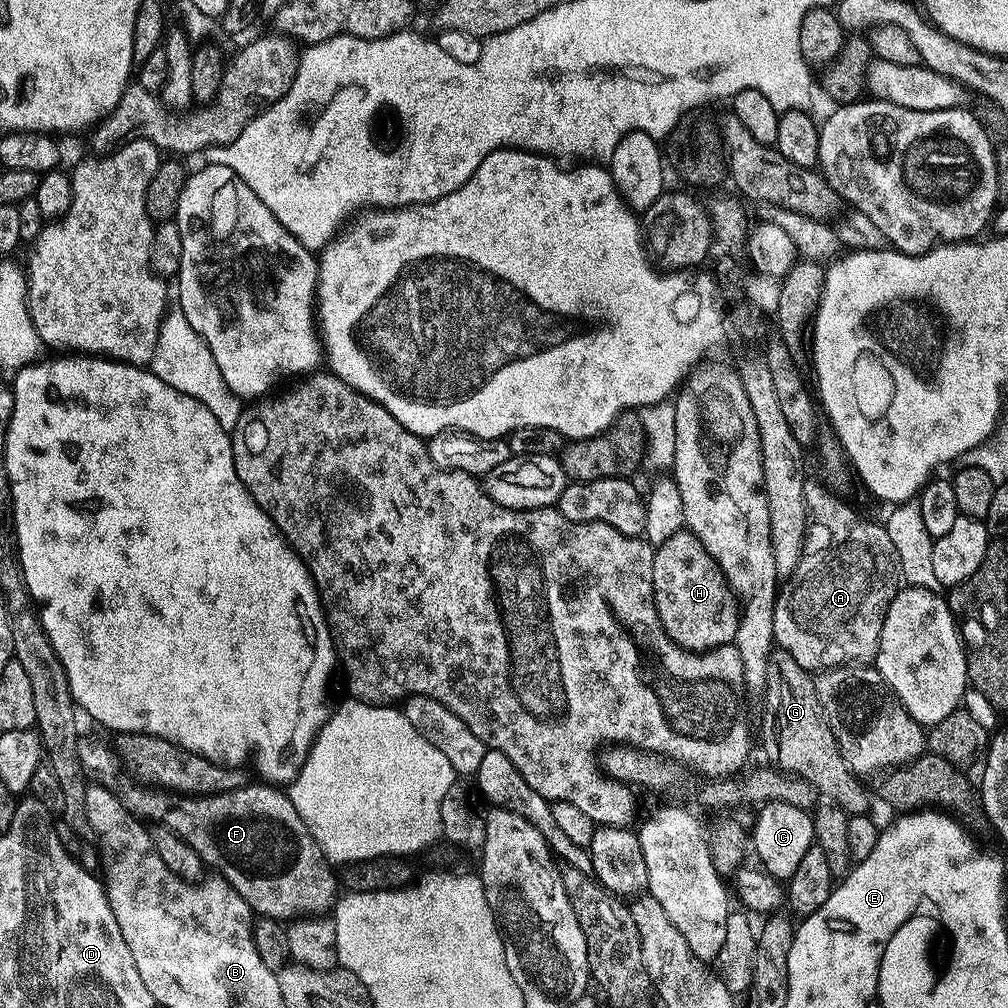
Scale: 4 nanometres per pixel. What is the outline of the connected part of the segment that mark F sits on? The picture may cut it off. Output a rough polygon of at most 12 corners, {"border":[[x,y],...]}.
{"border":[[129,783],[257,917],[320,918],[338,876],[287,791]]}

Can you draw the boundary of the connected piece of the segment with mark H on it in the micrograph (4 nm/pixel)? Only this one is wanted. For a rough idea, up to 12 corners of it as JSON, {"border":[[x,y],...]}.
{"border":[[695,533],[655,545],[652,593],[676,644],[735,641],[742,604]]}

